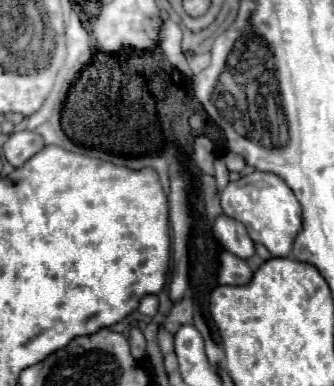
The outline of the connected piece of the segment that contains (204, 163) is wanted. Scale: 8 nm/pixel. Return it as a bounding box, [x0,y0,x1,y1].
[192,136,214,174]

